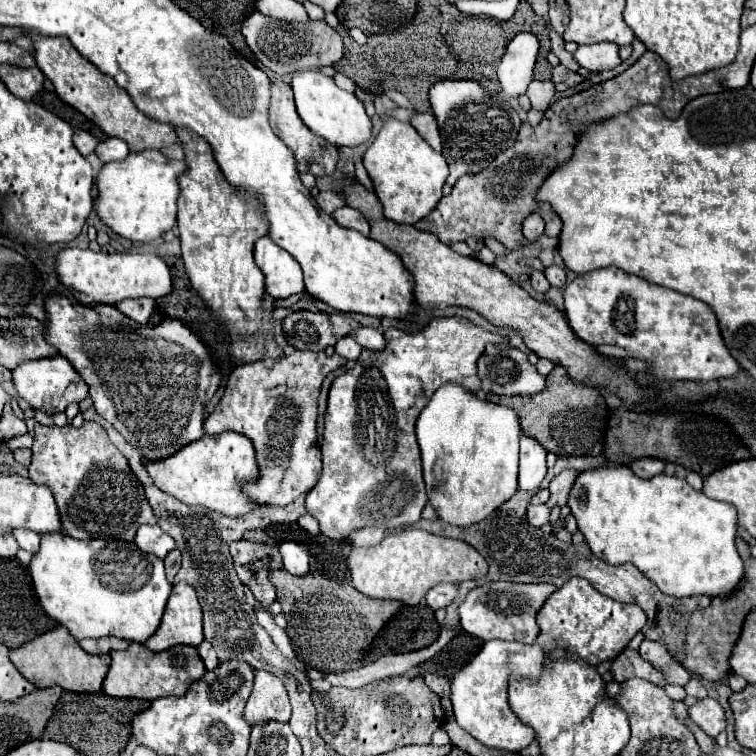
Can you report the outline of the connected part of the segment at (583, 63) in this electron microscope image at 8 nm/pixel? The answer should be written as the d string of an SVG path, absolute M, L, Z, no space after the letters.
M594 43L594 45L580 45L574 51L574 59L580 67L588 71L606 71L620 65L618 49L614 43Z

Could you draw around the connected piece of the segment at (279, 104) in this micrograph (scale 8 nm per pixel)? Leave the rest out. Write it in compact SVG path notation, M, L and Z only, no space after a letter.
M274 81L272 83L272 101L270 101L270 125L274 129L274 133L286 143L286 147L290 151L294 151L294 157L298 161L298 171L304 173L312 173L316 177L324 177L324 175L332 175L336 171L336 163L338 163L338 147L330 145L326 139L314 135L300 119L300 115L296 113L294 107L294 97L292 97L292 89L288 83L284 81Z

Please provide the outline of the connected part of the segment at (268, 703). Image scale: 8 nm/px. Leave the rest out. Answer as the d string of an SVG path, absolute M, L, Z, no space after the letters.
M256 669L254 673L254 689L244 709L244 719L250 725L276 719L276 721L288 721L290 719L290 701L288 691L278 679L278 675L270 671Z

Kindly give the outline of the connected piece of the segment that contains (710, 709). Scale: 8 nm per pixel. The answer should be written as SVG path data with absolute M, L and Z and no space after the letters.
M700 699L696 701L690 709L688 715L692 719L692 723L696 723L708 737L716 737L718 733L722 733L726 729L726 717L724 717L724 709L718 705L716 699Z

